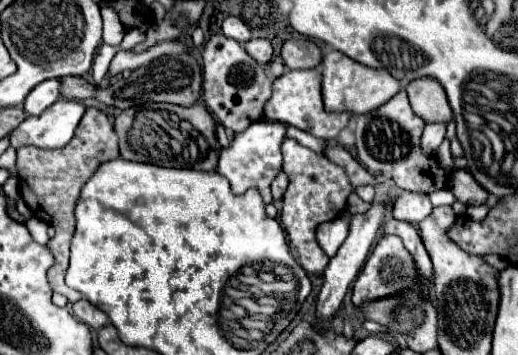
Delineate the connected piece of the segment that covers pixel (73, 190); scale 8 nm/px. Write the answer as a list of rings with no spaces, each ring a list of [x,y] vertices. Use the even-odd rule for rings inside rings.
[[[88,108],[74,132],[74,138],[70,140],[70,144],[66,144],[60,150],[42,150],[42,148],[34,148],[34,146],[22,146],[16,150],[18,152],[18,172],[20,172],[20,194],[24,198],[24,202],[28,204],[30,212],[34,212],[36,218],[42,218],[44,222],[52,224],[56,234],[54,238],[48,242],[50,252],[56,258],[56,264],[48,270],[48,280],[54,292],[64,294],[70,302],[80,300],[80,292],[70,290],[64,284],[64,276],[68,270],[68,248],[70,248],[70,240],[74,234],[74,204],[80,196],[80,188],[86,184],[86,180],[96,172],[96,168],[102,162],[114,160],[118,158],[118,136],[108,120],[106,114],[102,114],[96,108]]]

